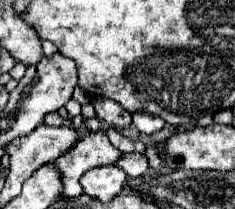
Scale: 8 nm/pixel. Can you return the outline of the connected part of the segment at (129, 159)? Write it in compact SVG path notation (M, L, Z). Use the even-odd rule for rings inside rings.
M123 153L123 157L115 163L129 177L141 177L149 169L149 159L145 153Z

